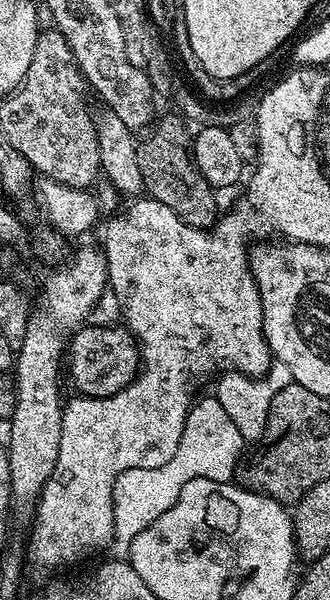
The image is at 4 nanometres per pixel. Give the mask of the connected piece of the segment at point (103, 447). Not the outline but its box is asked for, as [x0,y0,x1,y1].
[26,199,274,569]

